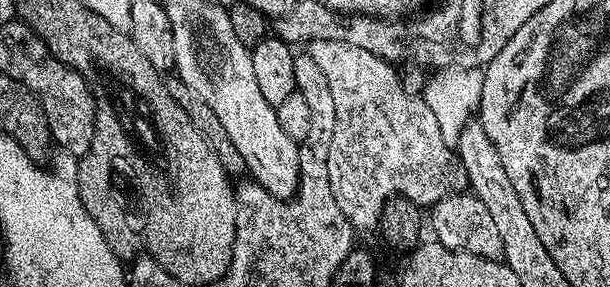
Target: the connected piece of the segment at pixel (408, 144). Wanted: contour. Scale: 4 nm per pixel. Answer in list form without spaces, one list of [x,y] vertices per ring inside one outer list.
[[[334,41],[308,42],[307,52],[322,69],[327,87],[331,87],[331,100],[335,102],[335,135],[331,139],[331,155],[327,155],[327,171],[331,191],[335,191],[335,203],[339,203],[339,211],[347,215],[354,230],[376,230],[389,198],[405,197],[420,207],[432,207],[447,195],[466,188],[463,163],[458,159],[454,146],[443,139],[435,111],[427,107],[424,96],[417,94],[416,97],[401,86],[401,77],[390,62],[371,55],[371,51]]]

